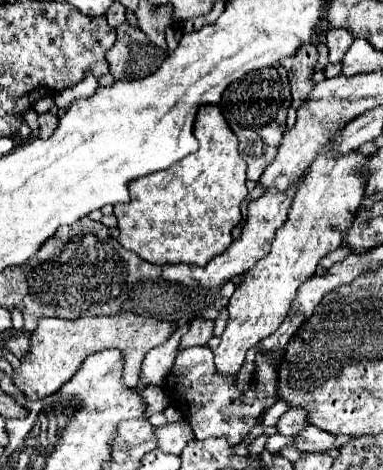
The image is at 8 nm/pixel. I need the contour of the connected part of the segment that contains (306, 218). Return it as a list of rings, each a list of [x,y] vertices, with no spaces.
[[[325,145],[315,161],[309,167],[309,173],[303,177],[303,185],[297,189],[297,195],[291,203],[289,209],[289,219],[285,221],[283,227],[277,229],[275,239],[271,243],[271,251],[257,261],[257,265],[243,275],[243,283],[235,289],[233,297],[229,299],[227,311],[229,311],[229,319],[227,319],[227,327],[221,335],[221,343],[219,347],[213,351],[215,353],[215,373],[217,375],[229,375],[235,377],[243,363],[245,363],[245,355],[251,347],[255,347],[259,341],[263,341],[265,337],[269,337],[271,333],[277,331],[277,327],[281,325],[281,321],[287,317],[293,299],[297,297],[297,289],[301,283],[305,283],[309,277],[315,275],[317,263],[331,251],[335,251],[337,247],[341,247],[343,243],[343,235],[347,233],[349,225],[353,223],[353,211],[357,211],[361,207],[363,201],[363,189],[365,189],[365,177],[359,173],[359,169],[365,167],[365,155],[357,155],[357,153],[349,153],[343,157],[333,157],[329,153],[329,145]]]

